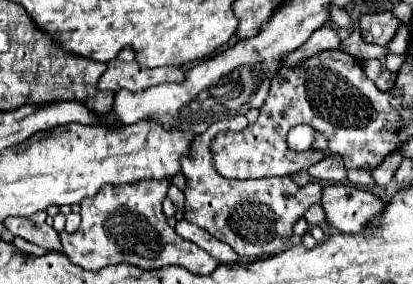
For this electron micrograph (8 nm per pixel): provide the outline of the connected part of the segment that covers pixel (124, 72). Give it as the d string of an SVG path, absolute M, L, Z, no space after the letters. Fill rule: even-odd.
M130 46L120 50L120 54L106 66L108 68L100 76L98 86L100 90L112 90L112 92L118 92L122 88L130 92L140 92L164 82L184 82L186 78L182 68L178 66L160 66L160 68L140 66Z

